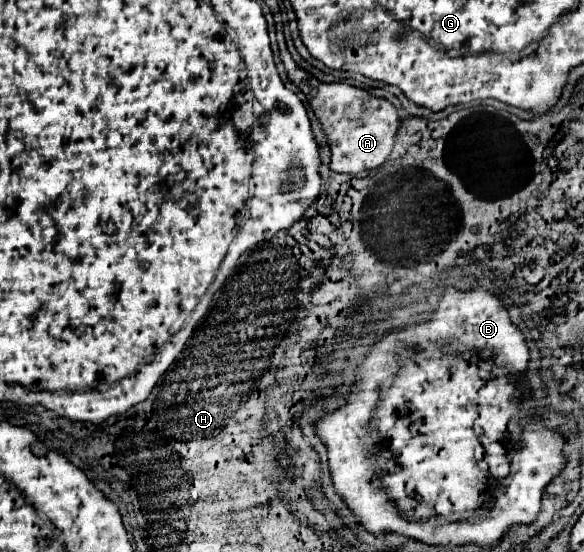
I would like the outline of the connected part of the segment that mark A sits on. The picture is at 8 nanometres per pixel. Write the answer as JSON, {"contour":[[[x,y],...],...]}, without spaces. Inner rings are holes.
{"contour":[[[281,54],[281,60],[285,64],[289,80],[301,88],[301,92],[307,96],[307,102],[311,104],[315,116],[323,124],[323,130],[325,130],[325,136],[327,136],[327,142],[331,148],[329,168],[355,176],[365,170],[383,166],[395,146],[397,134],[403,124],[399,120],[397,108],[389,100],[373,98],[373,96],[369,96],[361,102],[351,102],[351,100],[359,100],[359,98],[349,98],[349,84],[319,82],[307,70],[297,66],[295,60],[291,58],[291,54]]]}

